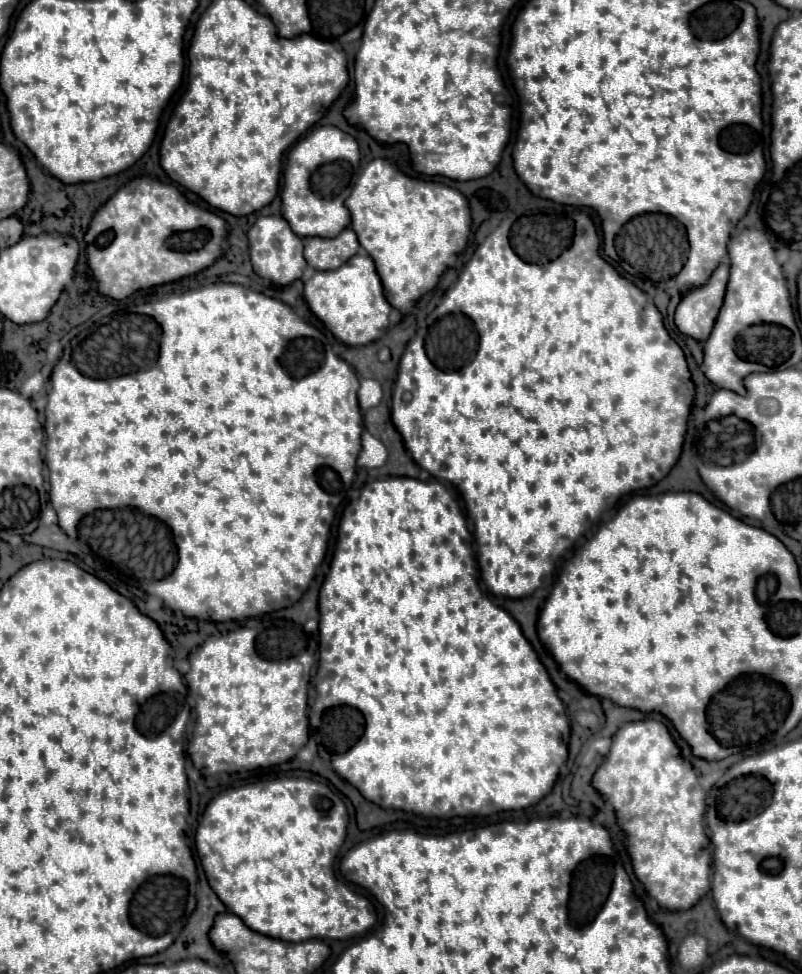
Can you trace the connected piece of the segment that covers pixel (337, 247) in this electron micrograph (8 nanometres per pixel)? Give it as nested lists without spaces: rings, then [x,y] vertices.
[[[345,228],[335,238],[313,236],[305,242],[305,260],[315,270],[337,270],[359,250],[357,234]]]

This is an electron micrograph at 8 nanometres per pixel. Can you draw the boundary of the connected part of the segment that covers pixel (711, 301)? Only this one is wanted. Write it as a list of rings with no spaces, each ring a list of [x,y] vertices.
[[[723,260],[715,274],[711,274],[711,278],[703,286],[697,286],[683,296],[675,312],[675,324],[683,334],[693,336],[701,342],[709,338],[717,314],[723,306],[729,268],[729,260]]]

